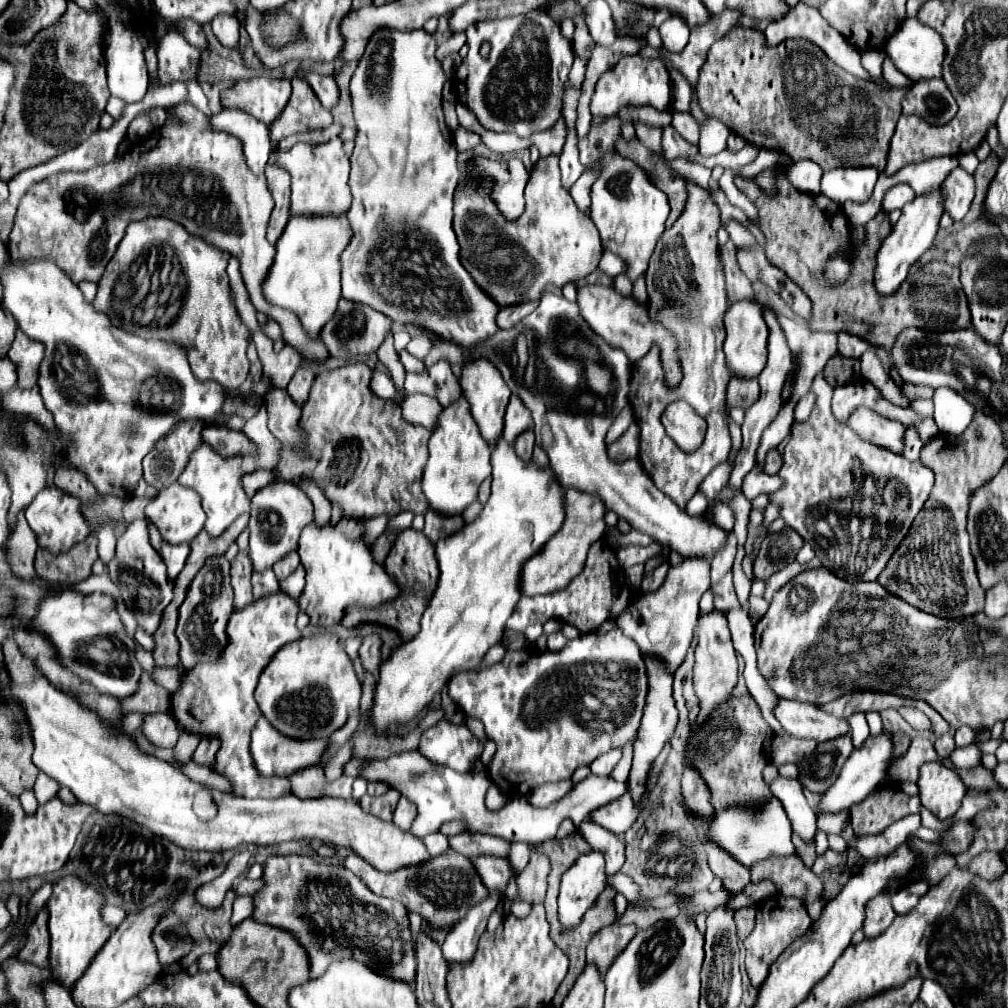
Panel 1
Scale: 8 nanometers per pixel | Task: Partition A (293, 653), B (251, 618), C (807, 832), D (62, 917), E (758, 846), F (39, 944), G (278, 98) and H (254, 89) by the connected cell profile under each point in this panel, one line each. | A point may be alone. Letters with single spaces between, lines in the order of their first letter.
A
B
C
D
E
F
G H

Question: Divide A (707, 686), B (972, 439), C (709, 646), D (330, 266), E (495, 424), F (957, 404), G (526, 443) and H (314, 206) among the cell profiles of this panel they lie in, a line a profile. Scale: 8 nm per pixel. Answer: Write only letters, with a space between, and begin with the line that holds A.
A C
B
D
E
F
G
H

